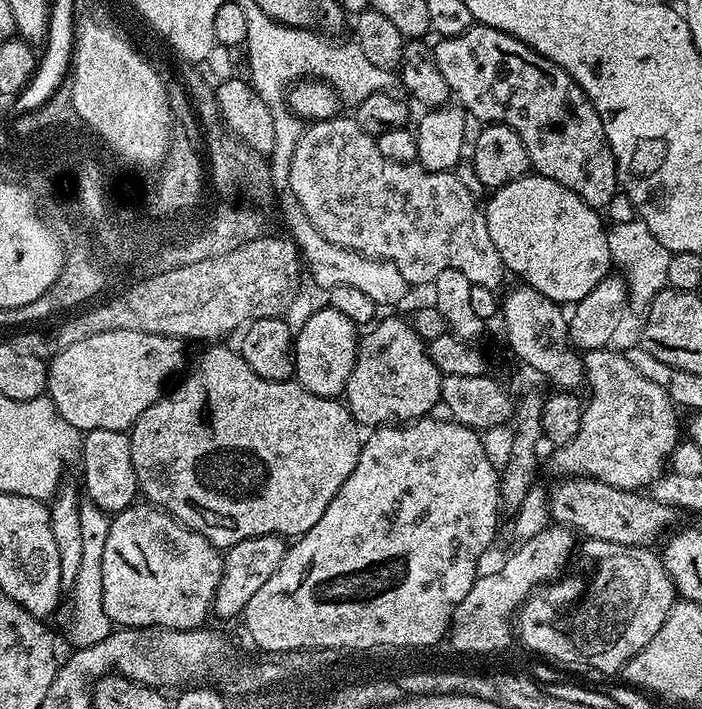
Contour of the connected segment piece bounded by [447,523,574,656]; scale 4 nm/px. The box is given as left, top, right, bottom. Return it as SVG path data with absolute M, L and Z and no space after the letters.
M553 523L534 534L534 538L523 541L517 552L505 558L501 568L485 576L484 573L477 575L474 586L470 586L470 594L456 604L452 615L452 627L448 630L447 639L452 640L453 650L480 656L483 652L496 652L514 640L514 628L510 623L514 613L537 586L549 583L569 563L574 552L572 539L574 533L571 528Z

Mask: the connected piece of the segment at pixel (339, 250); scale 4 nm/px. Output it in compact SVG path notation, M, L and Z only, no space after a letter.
M291 194L285 195L284 200L284 224L288 227L287 235L294 241L300 252L303 267L312 275L312 280L321 290L327 290L334 286L355 286L362 290L362 294L368 295L377 306L384 304L396 304L407 292L410 285L398 266L394 266L385 260L371 260L368 256L359 256L354 250L338 246L327 240L322 233L316 229L314 222L306 218L302 206Z

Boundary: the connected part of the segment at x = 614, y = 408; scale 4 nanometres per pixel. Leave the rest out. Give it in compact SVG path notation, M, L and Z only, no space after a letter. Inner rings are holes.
M608 347L590 349L583 353L582 359L586 392L589 392L582 422L578 434L574 434L570 442L559 445L553 451L556 453L552 456L552 464L565 477L589 476L615 488L647 489L653 480L665 475L666 465L672 459L672 451L682 439L682 424L676 421L678 409L662 390L662 386L654 386L654 382L642 378L642 374L638 374L638 370L630 366L623 351L612 351Z

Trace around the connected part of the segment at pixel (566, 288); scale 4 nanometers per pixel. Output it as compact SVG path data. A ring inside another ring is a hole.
M529 174L495 189L489 196L492 197L482 211L490 238L494 238L505 269L521 276L527 287L546 294L561 306L575 306L610 275L613 263L605 221L597 209L582 202L566 186Z

